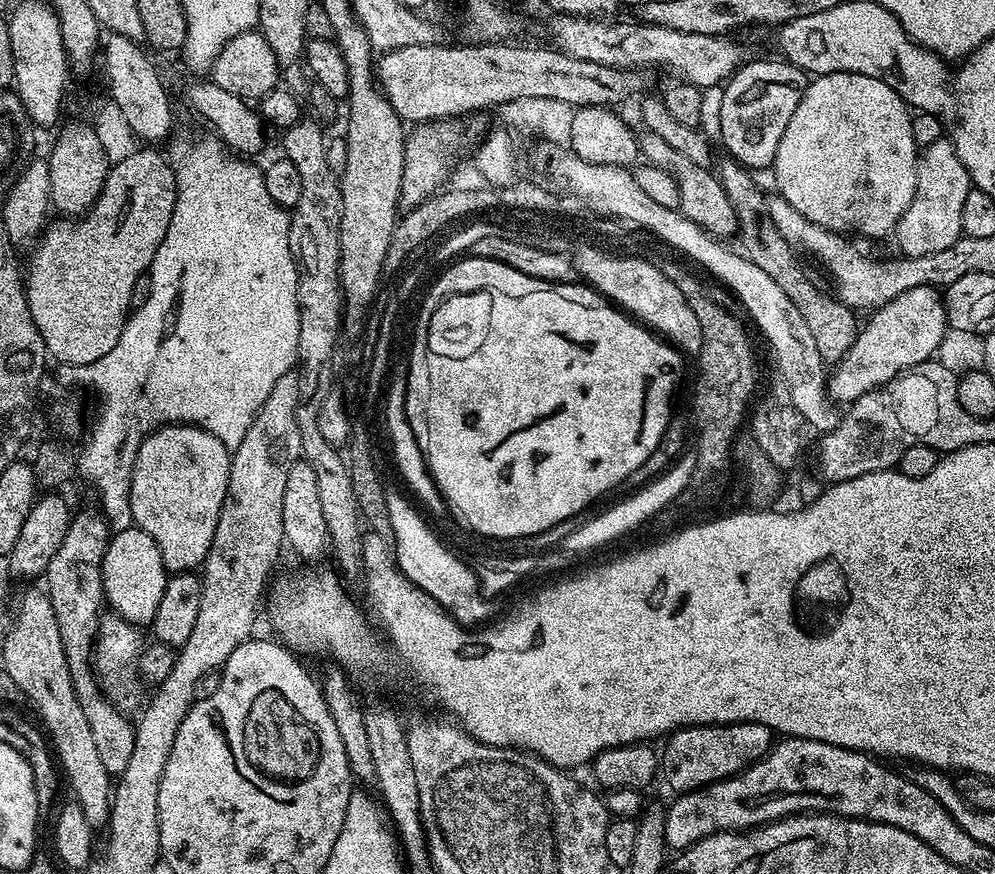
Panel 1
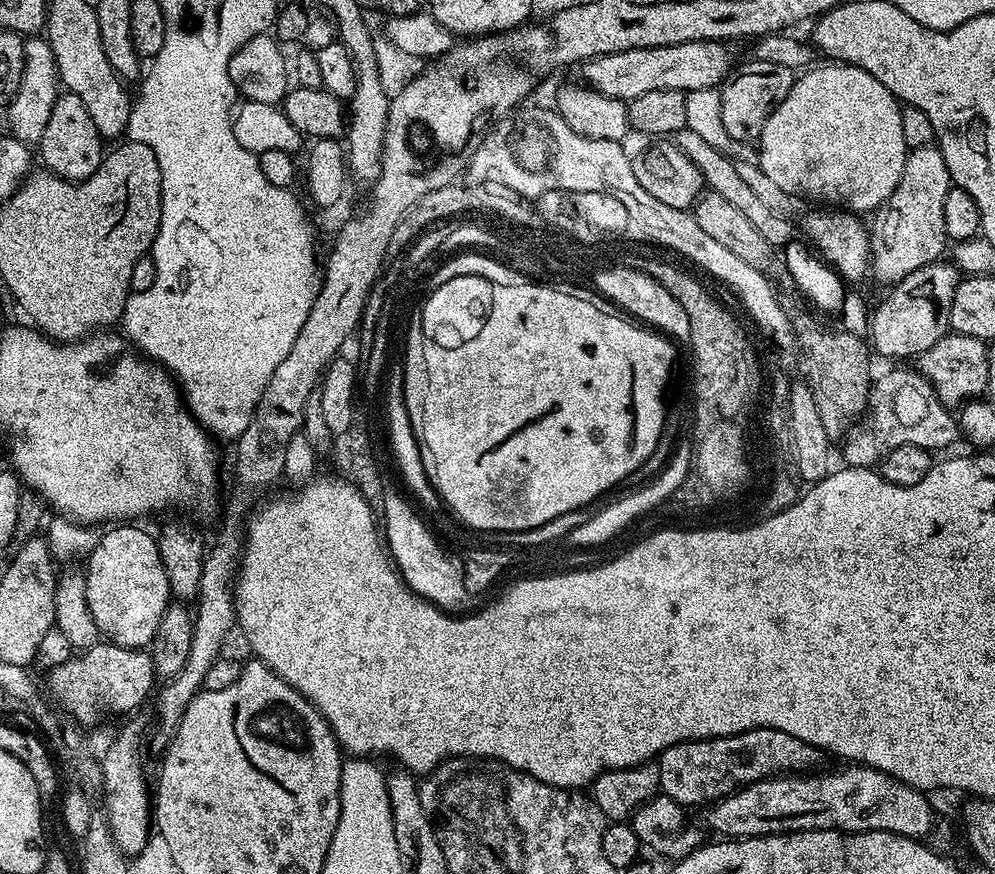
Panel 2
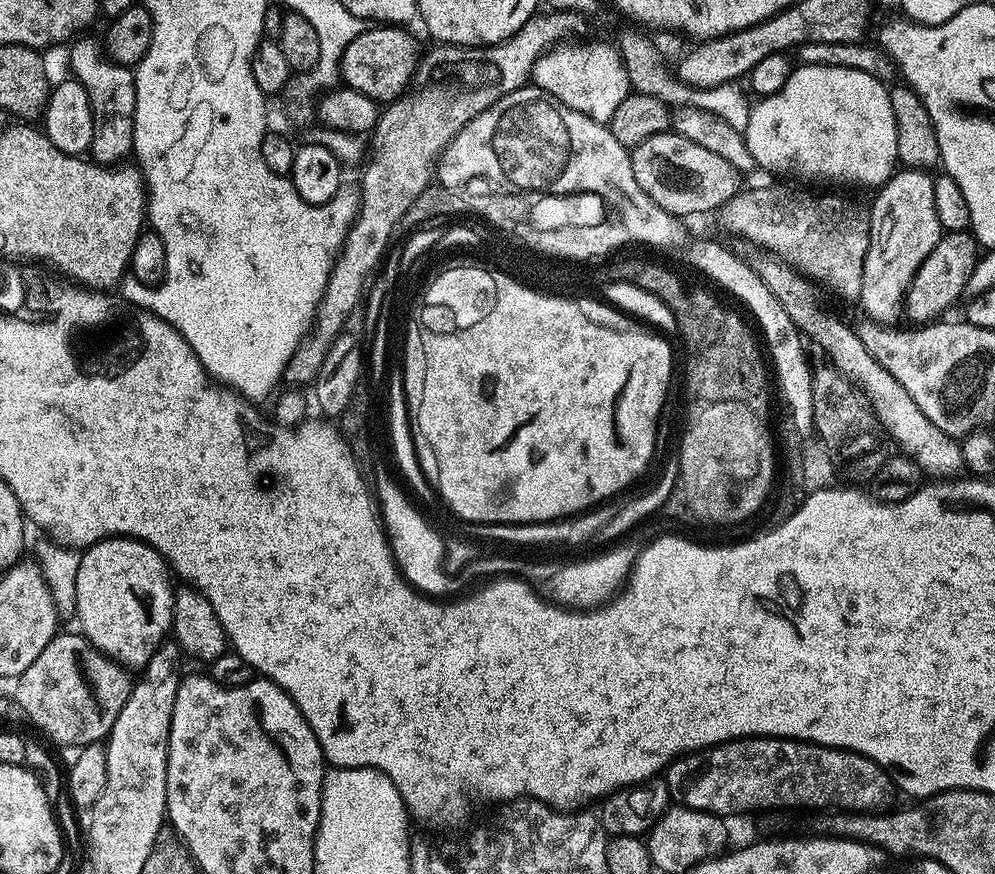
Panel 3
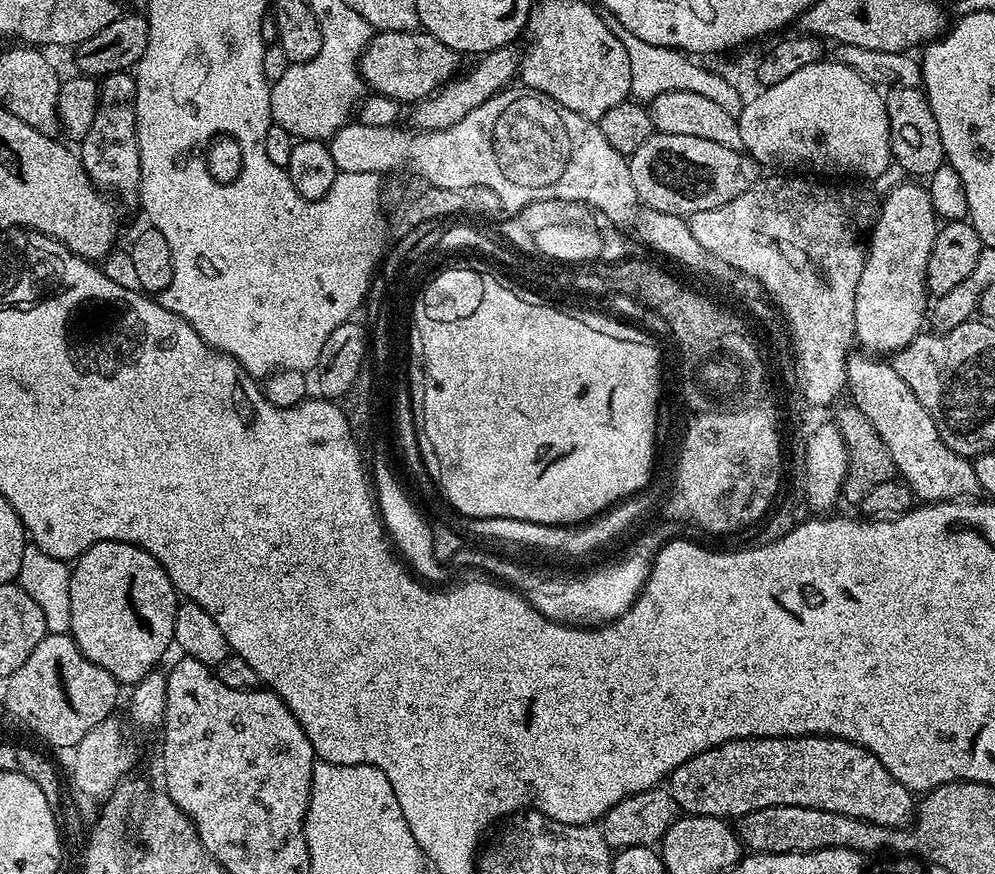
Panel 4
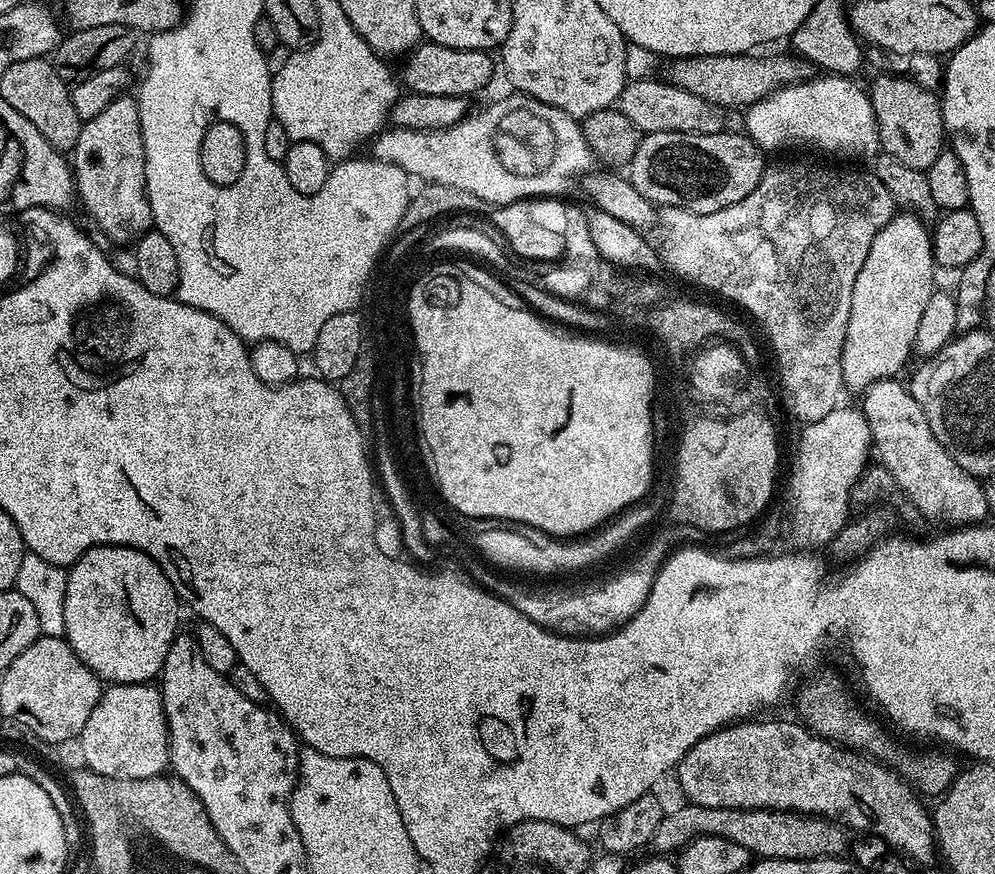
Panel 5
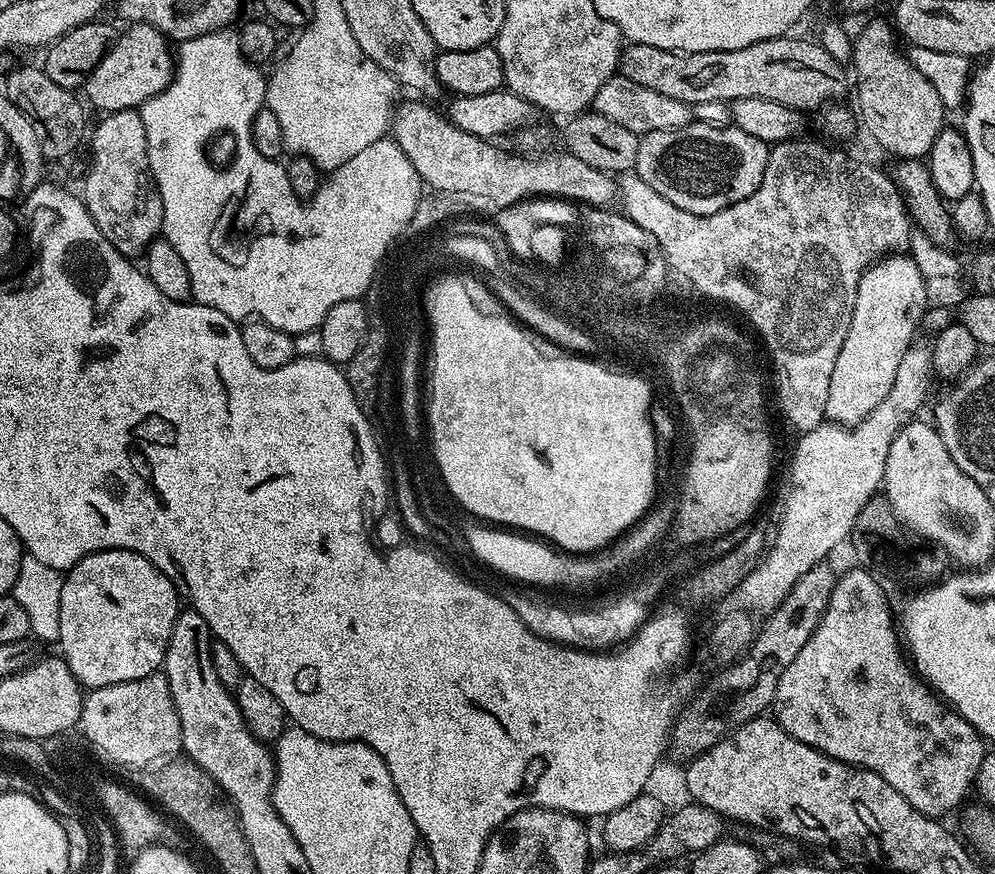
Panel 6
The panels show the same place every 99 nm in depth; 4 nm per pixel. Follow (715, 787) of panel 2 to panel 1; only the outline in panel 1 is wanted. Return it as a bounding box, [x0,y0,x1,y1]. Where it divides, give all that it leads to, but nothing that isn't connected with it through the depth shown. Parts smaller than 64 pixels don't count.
[662,722,774,793]

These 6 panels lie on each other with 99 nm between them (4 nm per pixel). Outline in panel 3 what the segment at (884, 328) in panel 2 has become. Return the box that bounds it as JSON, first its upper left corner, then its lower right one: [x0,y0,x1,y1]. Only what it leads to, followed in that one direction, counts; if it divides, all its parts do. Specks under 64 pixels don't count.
[902,231,978,326]

